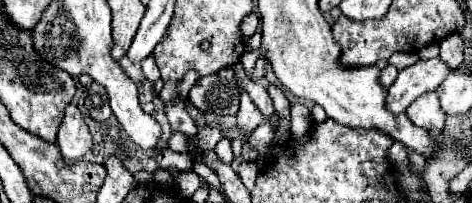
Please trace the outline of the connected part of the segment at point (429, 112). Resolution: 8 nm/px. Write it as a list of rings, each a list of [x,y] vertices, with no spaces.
[[[434,92],[424,94],[422,98],[416,98],[410,108],[406,110],[408,118],[412,124],[428,130],[430,138],[440,138],[442,130],[444,130],[444,122],[446,122],[446,114],[442,114],[440,106],[438,106],[438,96]]]

